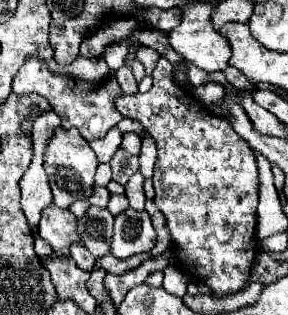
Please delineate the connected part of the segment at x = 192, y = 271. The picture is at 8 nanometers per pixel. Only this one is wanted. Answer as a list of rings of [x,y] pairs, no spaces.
[[[162,56],[158,62],[156,62],[156,68],[152,72],[152,88],[142,94],[142,92],[136,92],[136,94],[122,94],[116,98],[116,108],[118,112],[124,116],[124,118],[132,118],[136,122],[140,122],[144,126],[144,130],[156,140],[156,146],[158,146],[158,160],[156,160],[156,168],[154,168],[154,190],[156,190],[156,196],[154,196],[154,202],[156,206],[160,208],[160,212],[166,216],[166,226],[170,230],[170,236],[172,236],[172,248],[174,248],[174,268],[180,270],[182,274],[186,274],[188,278],[196,278],[196,280],[202,280],[210,290],[212,290],[212,296],[226,296],[226,294],[232,294],[232,292],[242,292],[248,282],[250,282],[250,272],[252,268],[256,266],[256,258],[258,258],[258,238],[256,238],[256,206],[258,206],[258,186],[260,186],[260,178],[258,178],[258,162],[256,162],[256,156],[254,156],[254,150],[248,146],[246,140],[242,140],[240,136],[236,136],[236,132],[232,130],[232,126],[210,114],[210,110],[202,108],[202,104],[196,100],[196,98],[188,98],[188,92],[178,86],[172,78],[172,64]]]

